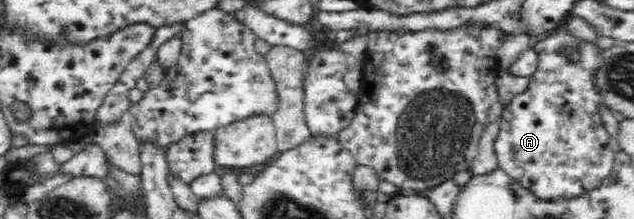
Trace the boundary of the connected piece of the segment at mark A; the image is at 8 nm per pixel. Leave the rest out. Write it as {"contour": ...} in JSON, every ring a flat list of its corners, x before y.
{"contour":[[566,18,549,32,549,36,533,44,538,56,535,72,530,74,528,87,511,97,499,116,500,132,494,142,497,166,530,190,536,198,552,200,575,198,597,188,611,172,616,152,611,148,610,134,606,131,599,108,604,106,601,87,595,83,595,74,605,62,603,49,594,42,577,38,567,27]]}

